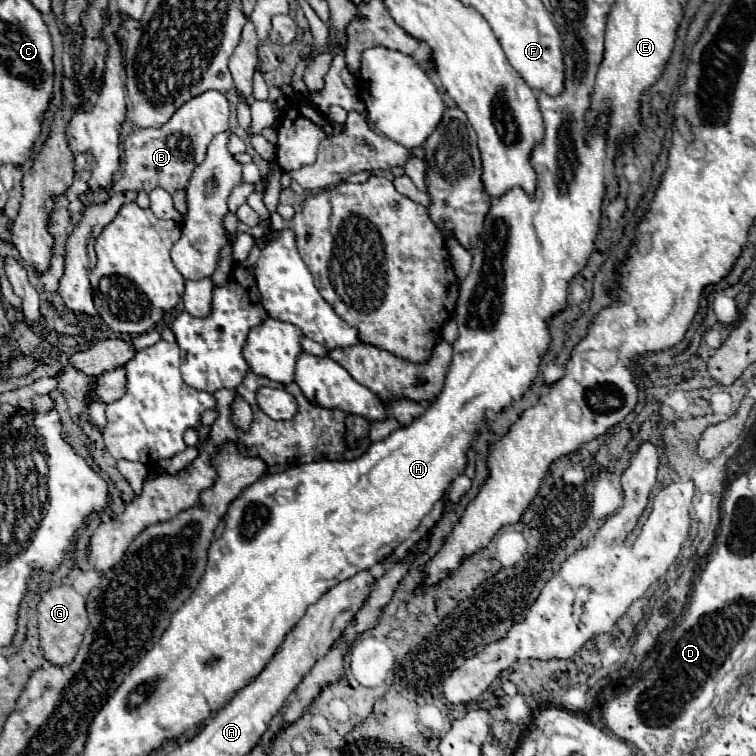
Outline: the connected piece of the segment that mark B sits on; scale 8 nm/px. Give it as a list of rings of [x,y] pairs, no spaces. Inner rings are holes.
[[[203,93],[193,101],[187,101],[177,113],[161,127],[161,129],[135,129],[123,141],[123,171],[117,181],[111,183],[109,191],[147,191],[151,193],[155,187],[163,187],[169,193],[183,189],[193,169],[205,159],[207,147],[215,135],[229,129],[229,103],[223,93]]]

